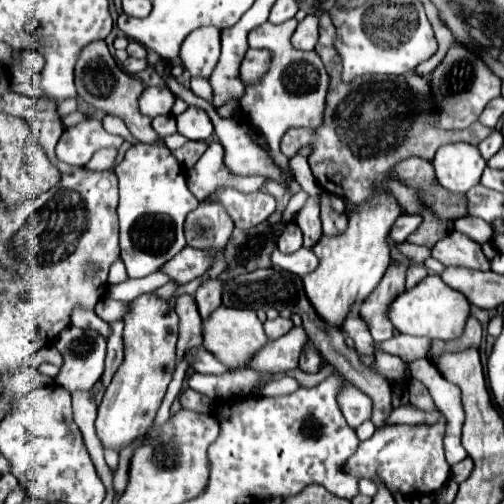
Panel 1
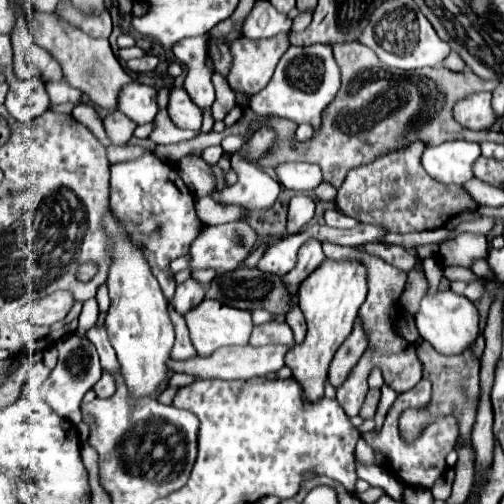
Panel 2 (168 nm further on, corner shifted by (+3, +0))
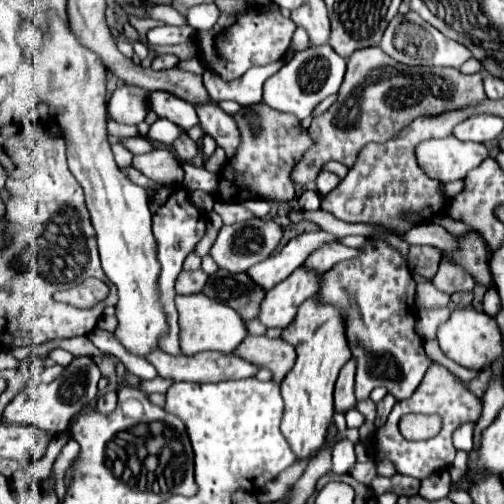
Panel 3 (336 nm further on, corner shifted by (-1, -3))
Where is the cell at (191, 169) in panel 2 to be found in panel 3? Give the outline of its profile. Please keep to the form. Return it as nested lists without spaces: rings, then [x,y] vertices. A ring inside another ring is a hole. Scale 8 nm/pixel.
[[[183,131],[181,139],[177,139],[175,145],[173,145],[173,151],[175,151],[175,155],[177,155],[181,161],[189,161],[191,157],[197,155],[199,147],[197,147],[197,143]]]

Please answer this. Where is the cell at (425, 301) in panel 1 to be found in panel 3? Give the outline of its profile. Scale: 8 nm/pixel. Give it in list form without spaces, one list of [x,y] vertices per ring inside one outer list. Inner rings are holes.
[[[469,307],[455,309],[451,313],[451,319],[439,327],[437,339],[439,339],[441,351],[451,361],[455,361],[457,365],[463,365],[467,369],[473,369],[473,371],[481,371],[481,369],[489,367],[491,359],[497,359],[499,355],[503,355],[503,335],[499,335],[499,327],[495,323],[495,319],[481,311],[469,309]]]

